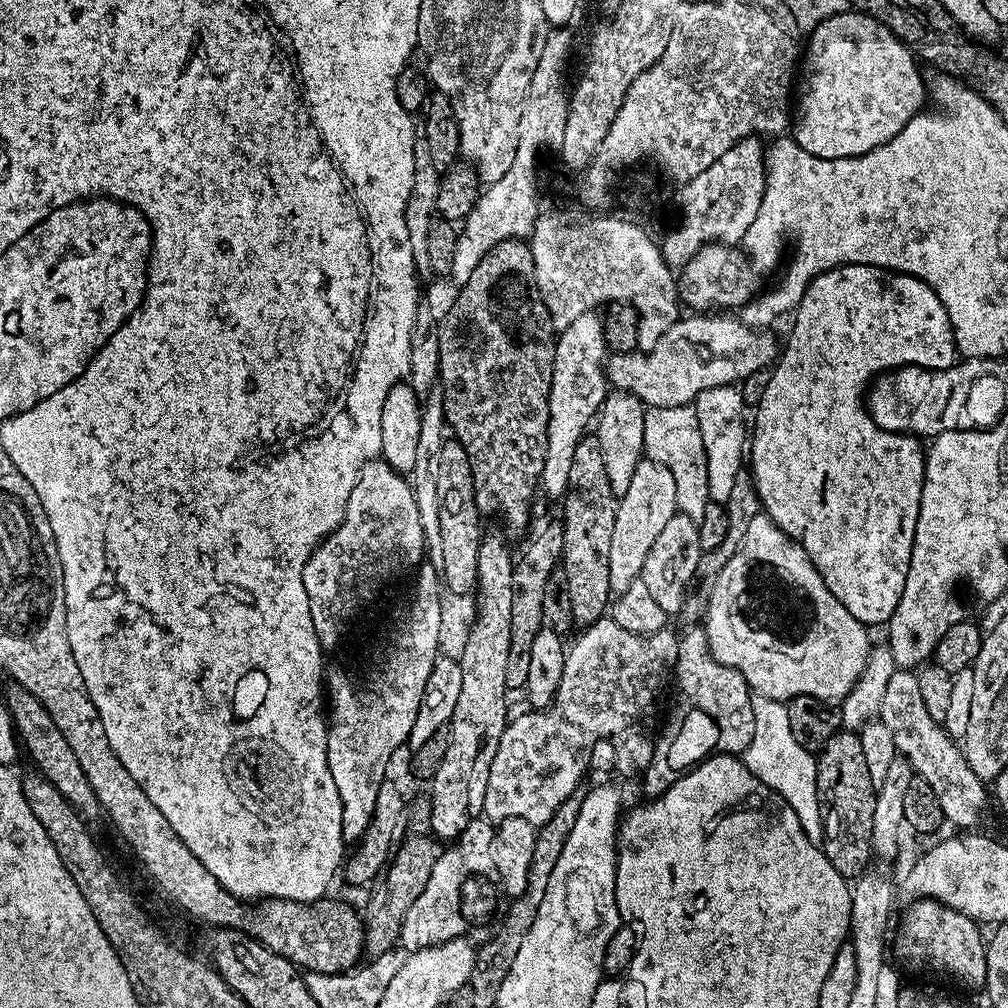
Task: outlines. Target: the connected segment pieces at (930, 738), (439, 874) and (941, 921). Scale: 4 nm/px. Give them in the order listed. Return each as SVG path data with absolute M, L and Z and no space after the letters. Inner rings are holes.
M897 670L889 678L878 719L894 734L897 753L905 756L912 763L913 773L930 782L934 794L938 794L945 821L949 825L957 824L960 830L975 829L976 808L984 804L985 781L970 770L963 751L944 731L941 721L930 718L930 710L926 710L926 702L922 702L922 690L915 671Z
M477 818L470 822L470 826L466 826L463 836L451 841L441 851L438 862L434 862L434 871L430 873L430 882L426 882L426 890L414 898L402 922L400 944L409 953L447 940L467 937L471 928L488 924L493 919L498 908L496 892L498 896L500 883L492 849L495 837L493 821ZM476 840L480 840L480 844L476 844ZM484 908L492 912L484 912ZM472 912L476 912L476 916L472 916Z
M916 898L904 912L900 920L900 933L896 936L896 952L904 964L909 964L916 972L929 972L932 976L945 976L953 980L960 988L983 989L986 982L986 958L984 950L986 947L985 937L980 937L981 929L977 921L971 920L966 914L962 914L953 908L947 908L939 900L927 898Z

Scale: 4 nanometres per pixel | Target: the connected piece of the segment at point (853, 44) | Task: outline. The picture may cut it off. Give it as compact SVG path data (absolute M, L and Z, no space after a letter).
M849 10L847 12L840 12L836 16L827 16L820 25L812 29L806 40L806 51L802 56L802 71L798 76L798 96L800 92L800 101L797 104L795 101L794 104L794 128L796 124L794 139L796 144L802 146L802 150L806 150L806 154L814 154L823 160L837 160L847 156L861 156L878 146L882 146L886 142L890 142L890 138L898 135L906 126L906 122L910 122L910 118L925 107L926 80L924 84L924 76L920 73L919 66L921 67L912 49L908 48L882 22L878 22L872 16L867 16L865 12Z

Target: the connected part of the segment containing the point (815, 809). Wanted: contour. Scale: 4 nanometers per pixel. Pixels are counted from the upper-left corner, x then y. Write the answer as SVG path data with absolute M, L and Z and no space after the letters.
M753 695L752 705L754 706L754 738L748 750L742 754L744 765L770 790L779 792L781 798L790 806L790 810L798 814L798 822L802 822L805 837L819 841L822 837L822 822L816 785L817 757L802 746L798 746L798 738L794 738L794 730L790 730L787 703Z

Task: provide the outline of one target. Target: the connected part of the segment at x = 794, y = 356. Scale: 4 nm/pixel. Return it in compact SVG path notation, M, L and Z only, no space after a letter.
M843 264L841 268L832 268L828 272L820 272L806 286L800 303L794 309L792 333L788 341L783 341L782 355L771 369L771 376L762 394L756 412L756 425L750 428L750 475L756 492L760 495L761 509L791 540L802 546L802 550L814 562L818 574L826 582L830 594L858 618L866 626L872 624L887 625L888 619L894 614L894 606L898 606L898 598L902 598L902 586L906 586L906 574L910 566L910 554L914 546L914 530L918 522L920 495L924 485L925 449L920 449L921 441L908 432L885 432L872 420L866 407L866 389L875 377L889 370L913 364L928 369L948 368L958 360L956 339L950 334L946 306L930 290L930 286L921 280L910 278L904 272L877 270L871 264Z

